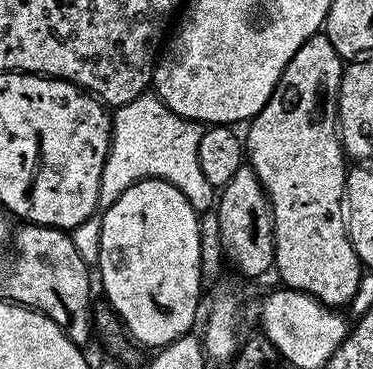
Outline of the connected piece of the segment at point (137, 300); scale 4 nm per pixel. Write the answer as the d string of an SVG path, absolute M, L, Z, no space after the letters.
M154 178L133 181L108 208L102 209L97 280L103 283L106 303L136 345L144 344L150 350L158 350L194 329L191 327L199 312L199 284L202 279L199 221L200 213L195 211L189 198L177 190L177 186L168 180Z

